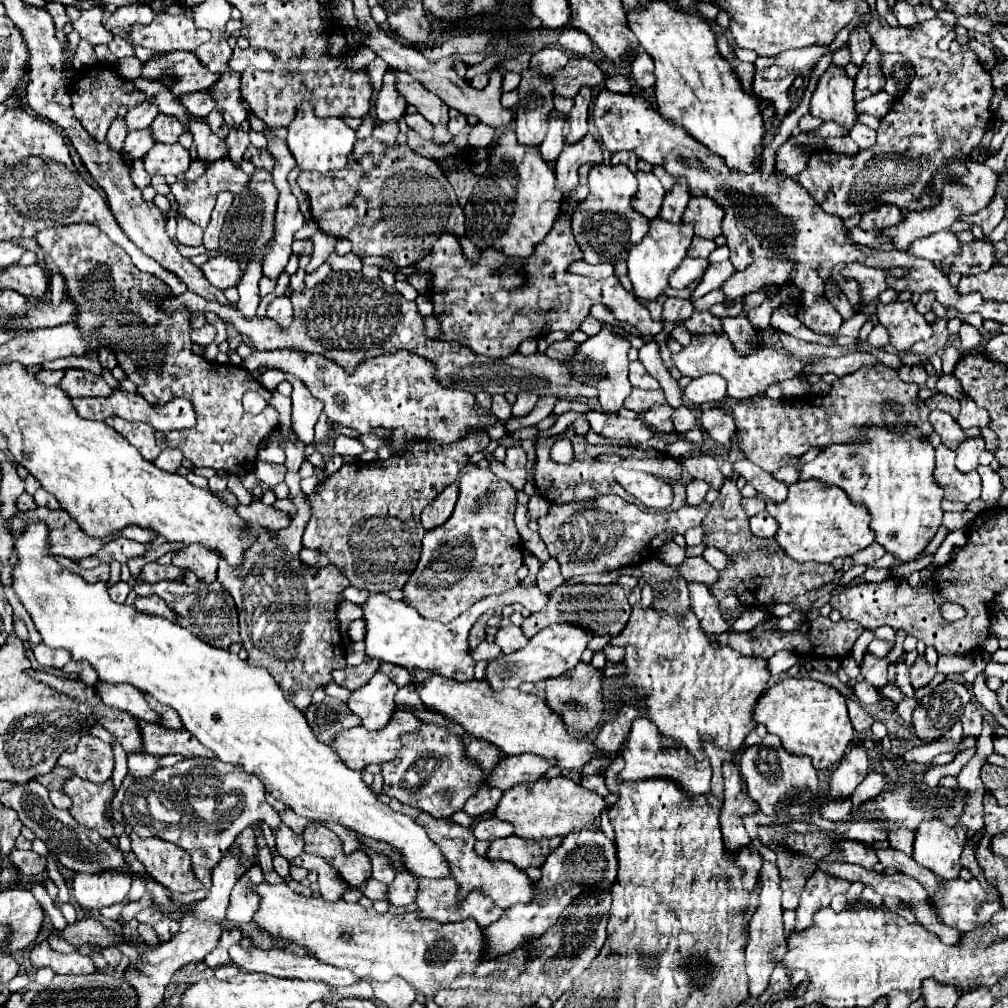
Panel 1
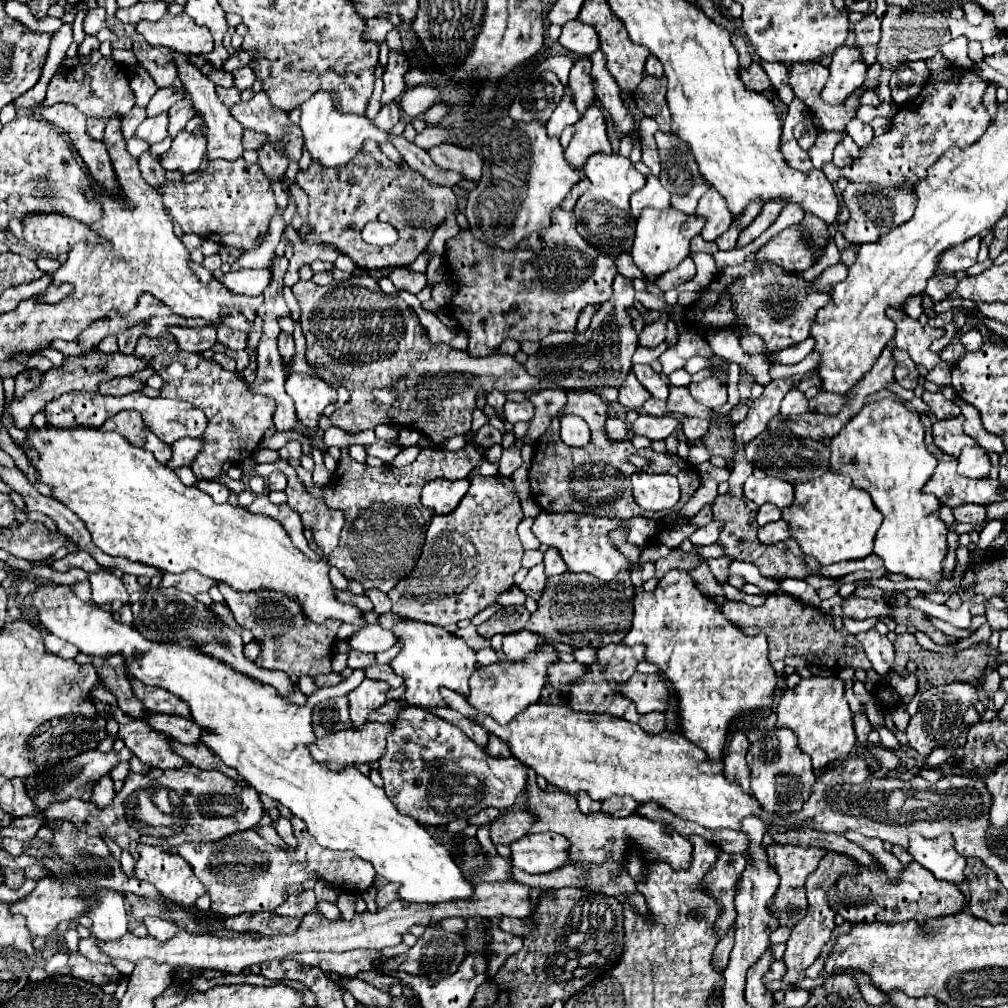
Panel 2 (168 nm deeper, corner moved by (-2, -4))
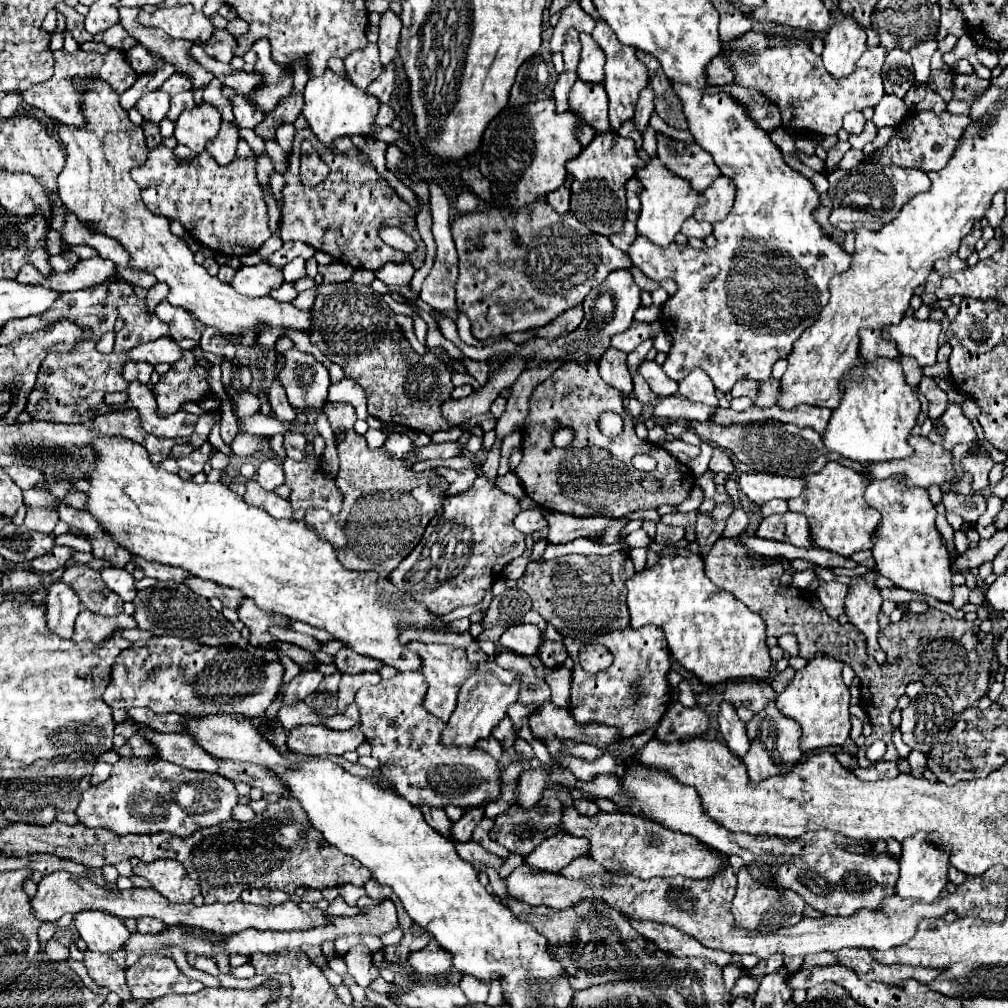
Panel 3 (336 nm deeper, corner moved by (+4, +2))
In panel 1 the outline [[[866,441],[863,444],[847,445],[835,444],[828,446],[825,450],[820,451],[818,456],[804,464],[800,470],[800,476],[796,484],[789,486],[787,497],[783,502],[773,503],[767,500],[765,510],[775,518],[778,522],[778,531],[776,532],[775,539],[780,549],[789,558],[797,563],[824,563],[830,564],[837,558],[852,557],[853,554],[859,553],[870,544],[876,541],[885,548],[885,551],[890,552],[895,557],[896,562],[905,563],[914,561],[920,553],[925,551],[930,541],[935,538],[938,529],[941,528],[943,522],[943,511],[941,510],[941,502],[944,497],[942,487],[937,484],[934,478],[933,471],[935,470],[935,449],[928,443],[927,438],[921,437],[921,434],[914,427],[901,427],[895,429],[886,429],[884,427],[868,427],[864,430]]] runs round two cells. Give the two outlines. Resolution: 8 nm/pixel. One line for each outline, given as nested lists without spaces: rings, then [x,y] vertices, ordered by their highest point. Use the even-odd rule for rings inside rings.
[[[868,427],[864,430],[866,441],[863,444],[835,444],[820,451],[818,456],[804,464],[800,470],[799,482],[817,480],[824,486],[841,488],[852,503],[868,509],[871,517],[870,528],[876,534],[875,541],[895,557],[896,562],[914,561],[925,551],[930,541],[935,538],[943,522],[941,502],[944,497],[942,487],[937,484],[935,470],[935,449],[927,438],[914,427],[886,429],[884,427]]]
[[[817,480],[792,484],[783,502],[767,500],[765,510],[778,522],[776,543],[797,563],[830,564],[837,558],[852,557],[873,544],[876,538],[870,528],[868,509],[852,503],[841,488],[824,486]]]

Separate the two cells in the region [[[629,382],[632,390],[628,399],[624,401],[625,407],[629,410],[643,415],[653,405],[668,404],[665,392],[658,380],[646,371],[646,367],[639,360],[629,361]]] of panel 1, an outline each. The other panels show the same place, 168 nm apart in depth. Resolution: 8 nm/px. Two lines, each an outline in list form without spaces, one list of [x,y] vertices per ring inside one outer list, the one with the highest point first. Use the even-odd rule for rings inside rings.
[[[639,360],[629,361],[629,382],[632,387],[641,390],[657,390],[660,388],[658,380],[646,371],[646,367]]]
[[[632,387],[628,399],[624,401],[624,405],[629,410],[638,412],[638,415],[643,415],[653,405],[667,405],[667,398],[664,390],[641,390],[640,388]]]

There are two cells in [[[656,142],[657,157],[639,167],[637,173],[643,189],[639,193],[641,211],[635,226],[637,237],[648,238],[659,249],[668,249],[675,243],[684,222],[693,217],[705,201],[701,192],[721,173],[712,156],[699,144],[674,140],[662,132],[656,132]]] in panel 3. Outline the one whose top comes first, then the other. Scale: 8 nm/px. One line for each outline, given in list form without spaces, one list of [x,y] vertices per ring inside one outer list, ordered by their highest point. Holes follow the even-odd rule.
[[[656,132],[657,157],[675,176],[683,178],[696,193],[706,190],[720,170],[712,156],[699,144],[674,140],[662,132]]]
[[[658,157],[651,158],[639,167],[637,177],[643,185],[639,193],[641,211],[635,222],[637,237],[648,238],[659,249],[668,249],[675,243],[674,239],[681,231],[684,222],[694,216],[705,198],[701,193],[694,192],[683,178],[672,174]]]

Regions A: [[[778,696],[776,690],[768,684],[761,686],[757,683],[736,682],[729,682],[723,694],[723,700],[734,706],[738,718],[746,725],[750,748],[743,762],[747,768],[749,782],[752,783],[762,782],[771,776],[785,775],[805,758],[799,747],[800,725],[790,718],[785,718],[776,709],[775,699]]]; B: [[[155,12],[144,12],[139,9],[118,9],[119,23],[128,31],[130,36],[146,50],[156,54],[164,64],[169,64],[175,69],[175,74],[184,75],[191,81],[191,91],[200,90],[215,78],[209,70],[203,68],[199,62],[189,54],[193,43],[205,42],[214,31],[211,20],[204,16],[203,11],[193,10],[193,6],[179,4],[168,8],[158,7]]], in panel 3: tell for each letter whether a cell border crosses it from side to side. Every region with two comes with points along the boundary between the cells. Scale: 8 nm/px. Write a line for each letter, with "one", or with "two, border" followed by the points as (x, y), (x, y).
A: two, border (774, 701), (770, 701), (745, 723)
B: two, border (140, 10), (136, 19), (143, 25), (159, 27), (172, 37), (188, 39), (192, 43)

